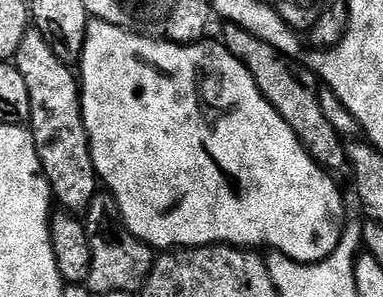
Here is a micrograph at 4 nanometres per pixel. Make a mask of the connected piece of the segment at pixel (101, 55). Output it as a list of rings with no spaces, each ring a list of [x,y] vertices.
[[[91,21],[86,26],[86,40],[80,60],[80,90],[82,93],[82,116],[90,138],[90,152],[94,172],[104,184],[105,190],[118,203],[118,213],[123,223],[137,239],[149,243],[154,249],[185,249],[211,245],[233,245],[243,249],[273,249],[300,263],[316,263],[328,257],[342,239],[342,195],[334,184],[335,176],[318,166],[318,162],[302,147],[296,133],[280,117],[280,113],[260,93],[252,73],[225,43],[215,41],[192,43],[168,43],[165,39],[152,39],[125,31],[111,23]]]

